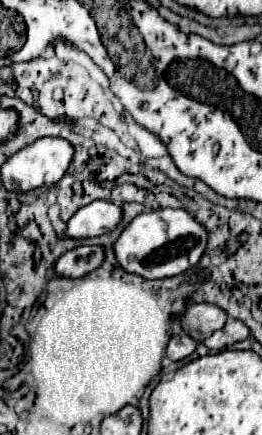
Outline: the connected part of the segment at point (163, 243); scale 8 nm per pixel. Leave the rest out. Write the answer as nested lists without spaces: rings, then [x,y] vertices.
[[[161,208],[153,212],[139,214],[117,238],[115,256],[119,264],[147,280],[169,278],[193,268],[205,254],[209,242],[209,230],[201,226],[187,210],[181,208]]]

